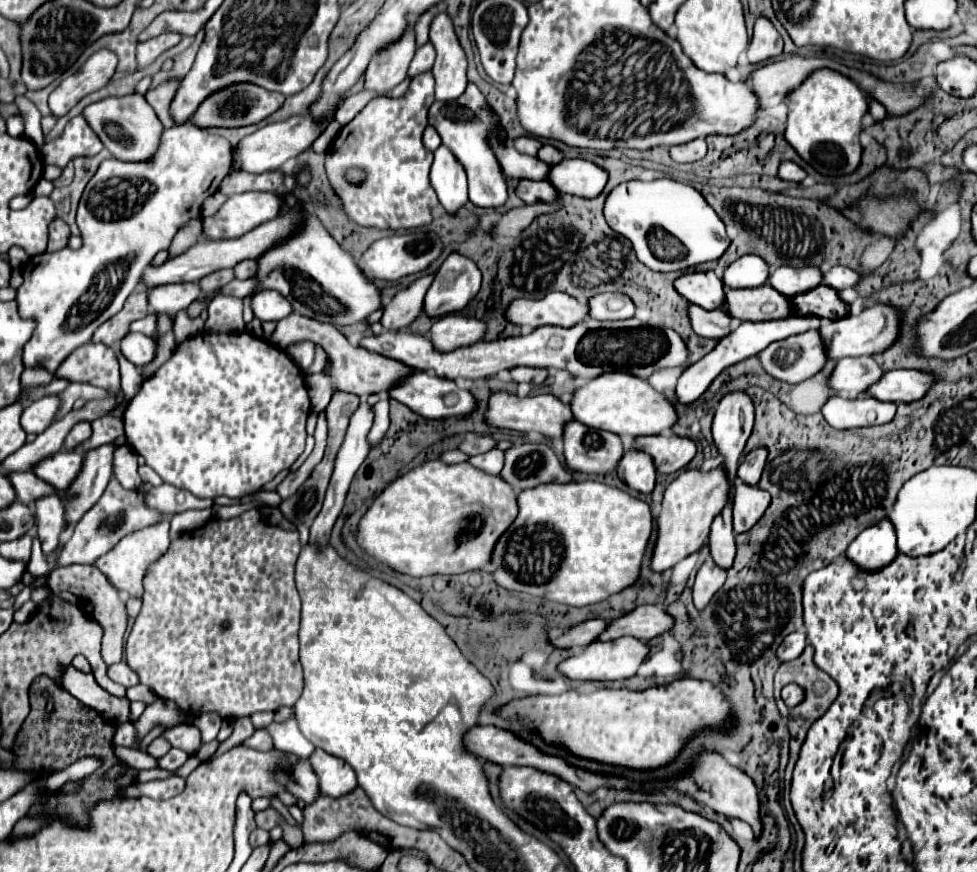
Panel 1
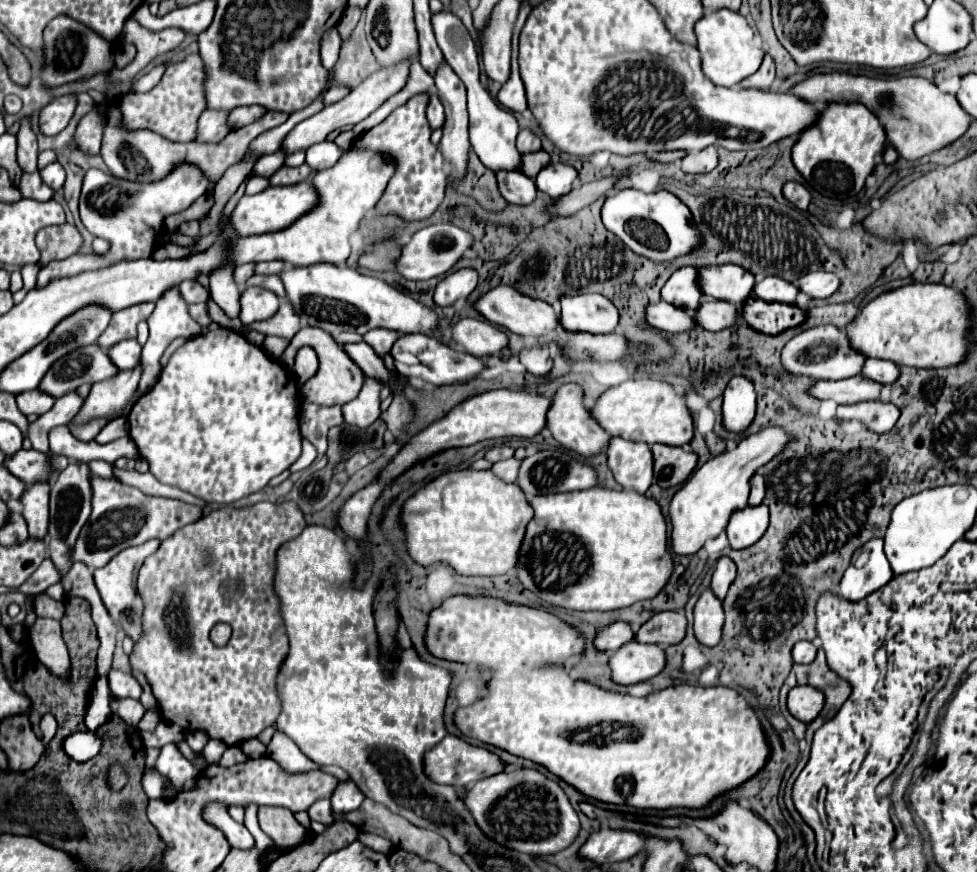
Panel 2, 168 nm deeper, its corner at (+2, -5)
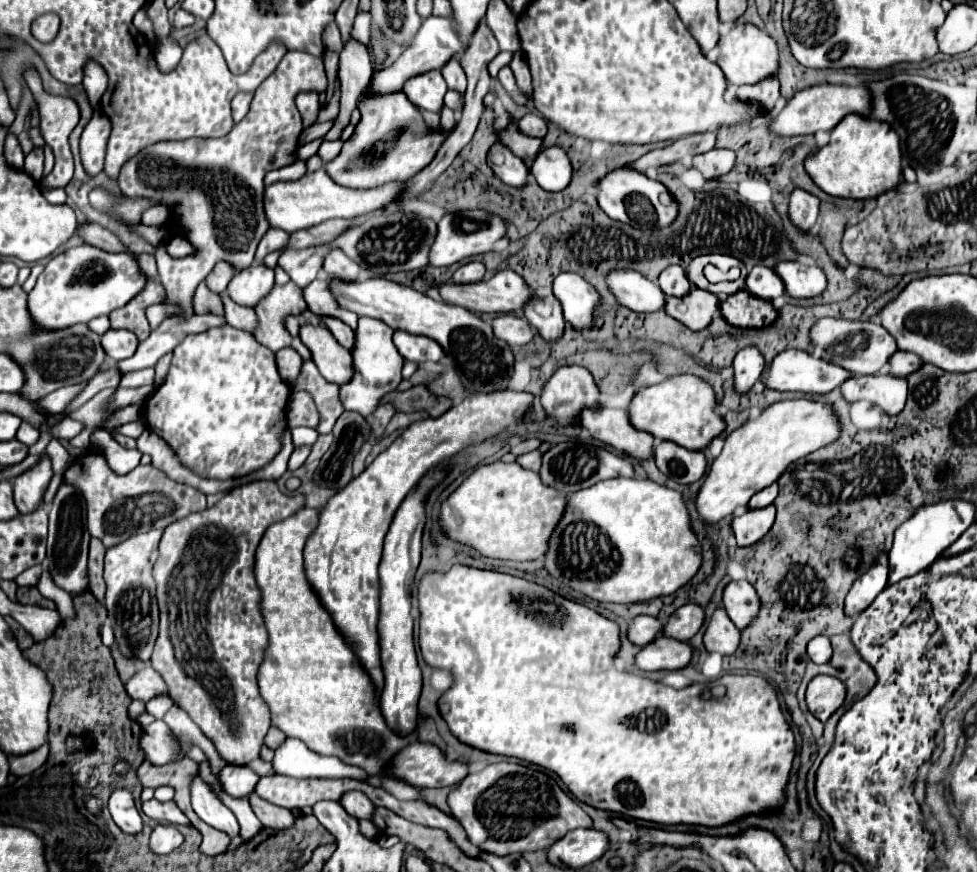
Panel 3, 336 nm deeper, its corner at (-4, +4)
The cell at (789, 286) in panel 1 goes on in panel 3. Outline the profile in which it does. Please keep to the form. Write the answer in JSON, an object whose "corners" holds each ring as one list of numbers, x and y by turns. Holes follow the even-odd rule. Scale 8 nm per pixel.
{"corners":[[756,265,746,277,746,291,750,291,750,295,758,295,760,299,770,301,784,295,784,285,772,269]]}

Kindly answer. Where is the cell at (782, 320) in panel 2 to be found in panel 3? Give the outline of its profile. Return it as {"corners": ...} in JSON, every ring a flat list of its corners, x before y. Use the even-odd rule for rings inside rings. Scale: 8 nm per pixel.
{"corners":[[738,291,720,301,720,315,728,323,734,323,734,327,766,327,778,317,768,301,758,299,748,291]]}

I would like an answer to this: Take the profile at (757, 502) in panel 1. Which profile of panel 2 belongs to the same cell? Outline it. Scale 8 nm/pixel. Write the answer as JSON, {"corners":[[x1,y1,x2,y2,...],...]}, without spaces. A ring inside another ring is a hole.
{"corners":[[766,504,746,506,742,510,736,510,730,516,726,534,728,534,730,546,740,550,758,542,766,532,766,528,768,528,768,506]]}

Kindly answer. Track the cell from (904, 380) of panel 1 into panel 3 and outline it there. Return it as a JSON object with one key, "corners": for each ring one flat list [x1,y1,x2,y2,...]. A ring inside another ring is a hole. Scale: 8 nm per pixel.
{"corners":[[790,349,790,351,778,353,772,359,768,371,762,375,762,383,774,391,802,391,802,393,822,395,822,393,828,393,828,391,840,387,848,377,850,377,850,373,846,369,834,365,834,363,826,363,824,359,814,357,806,351]]}

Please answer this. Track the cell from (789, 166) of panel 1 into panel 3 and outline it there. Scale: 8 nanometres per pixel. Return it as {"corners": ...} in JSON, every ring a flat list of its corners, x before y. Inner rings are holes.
{"corners":[[794,189,790,195,790,205,788,205,790,223,798,227,802,233,810,233,818,219,818,205,820,205,818,197,802,189]]}

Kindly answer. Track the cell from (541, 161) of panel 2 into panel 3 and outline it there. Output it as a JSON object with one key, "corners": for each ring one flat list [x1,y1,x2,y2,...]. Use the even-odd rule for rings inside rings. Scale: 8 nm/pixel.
{"corners":[[510,123,508,131,502,131,500,143,504,143,514,155,518,155,518,157,520,157,522,161,526,161,526,163,530,163,530,161,538,155,540,147,542,147,542,141,540,141,540,139,522,135,522,133,518,131,518,125,516,125,516,123]]}

